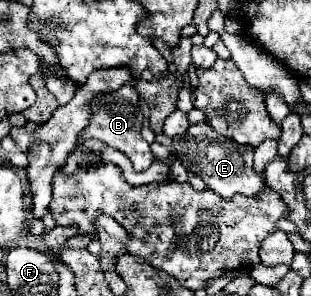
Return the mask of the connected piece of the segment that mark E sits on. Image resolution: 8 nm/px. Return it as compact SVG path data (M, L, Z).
M205 124L199 130L195 130L195 134L191 134L191 130L187 130L185 138L173 140L171 150L177 152L177 156L181 158L185 168L199 174L201 180L207 184L207 188L213 190L215 194L219 194L225 200L231 198L233 194L259 196L267 186L265 176L257 174L253 170L253 148L241 146L235 140L221 138L213 128L209 128Z

